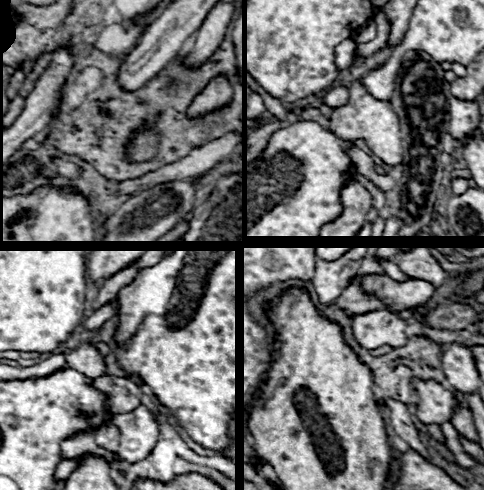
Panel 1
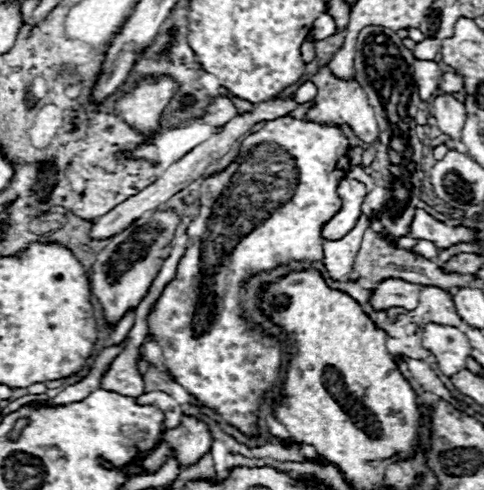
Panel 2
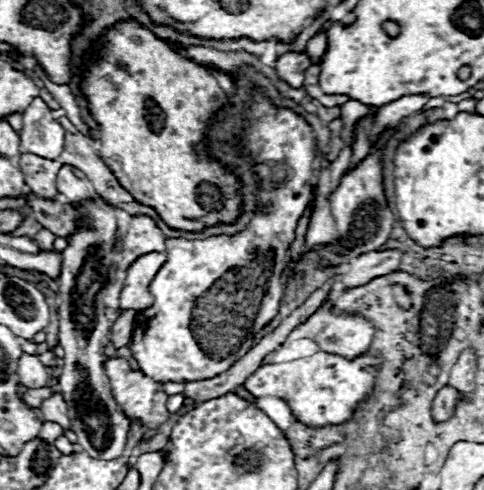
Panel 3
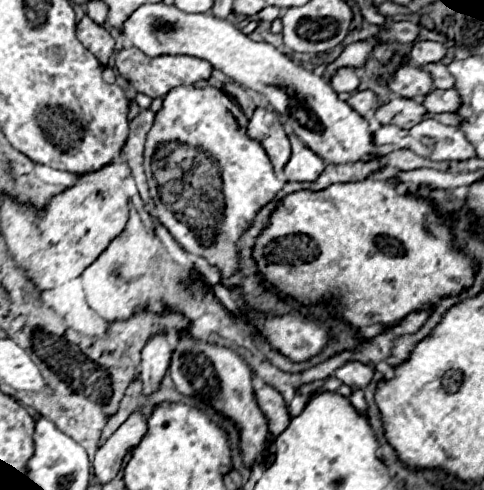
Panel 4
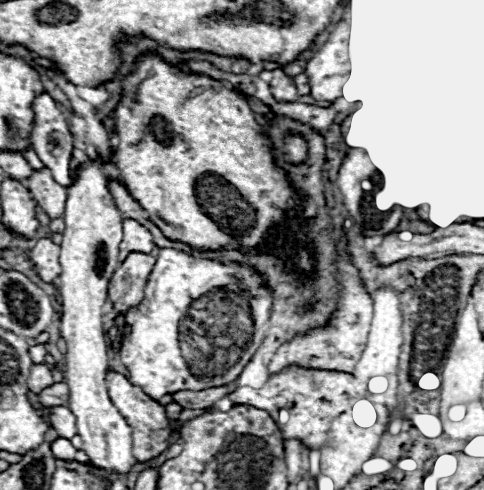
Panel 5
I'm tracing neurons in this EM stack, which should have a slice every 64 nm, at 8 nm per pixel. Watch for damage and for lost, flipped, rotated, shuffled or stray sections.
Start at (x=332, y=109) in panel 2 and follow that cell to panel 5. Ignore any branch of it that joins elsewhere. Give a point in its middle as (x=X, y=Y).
(x=149, y=426)

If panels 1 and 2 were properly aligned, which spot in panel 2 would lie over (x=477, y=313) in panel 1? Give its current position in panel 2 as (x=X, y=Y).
(x=480, y=260)

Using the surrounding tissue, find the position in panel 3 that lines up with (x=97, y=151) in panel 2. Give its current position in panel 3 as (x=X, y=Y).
(x=382, y=341)

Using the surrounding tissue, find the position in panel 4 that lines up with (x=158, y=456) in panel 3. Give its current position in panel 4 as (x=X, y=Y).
(x=106, y=62)

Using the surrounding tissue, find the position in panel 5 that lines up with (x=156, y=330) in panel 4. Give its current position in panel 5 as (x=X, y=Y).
(x=361, y=272)

